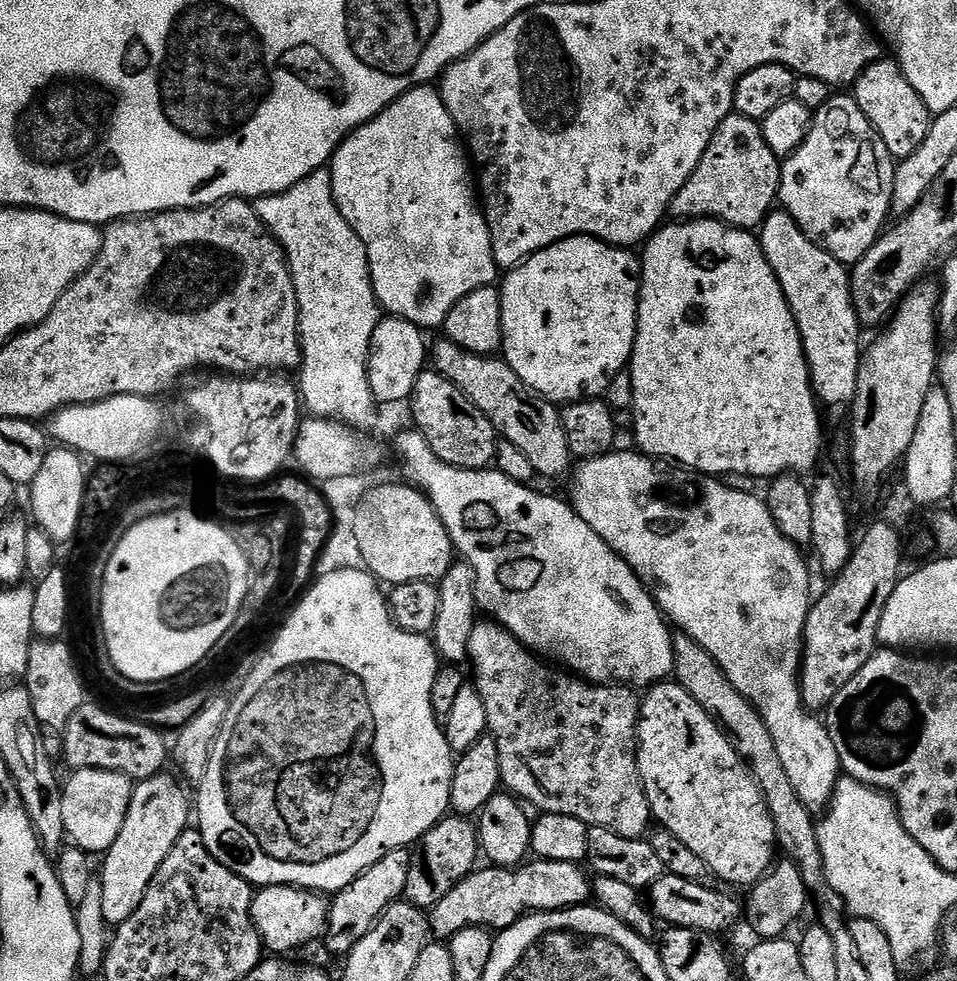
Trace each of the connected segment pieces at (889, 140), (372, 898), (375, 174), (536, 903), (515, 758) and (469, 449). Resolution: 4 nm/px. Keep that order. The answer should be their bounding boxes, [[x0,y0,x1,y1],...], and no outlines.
[[854,58,933,161],[322,848,413,958],[330,86,498,330],[428,858,593,942],[468,622,654,839],[410,370,498,472]]

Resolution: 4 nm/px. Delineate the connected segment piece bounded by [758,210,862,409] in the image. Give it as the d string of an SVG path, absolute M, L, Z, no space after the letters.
M773 210L768 213L768 217L758 229L758 239L762 246L762 254L766 254L766 262L770 262L770 270L774 270L782 286L782 294L786 302L790 302L790 310L798 322L798 334L802 338L812 379L812 391L816 393L817 401L824 408L826 406L847 409L854 402L858 390L858 370L862 355L862 343L860 344L862 325L854 310L849 269L837 262L826 250L810 242L810 238L802 234L794 218L790 218L790 214L783 210Z

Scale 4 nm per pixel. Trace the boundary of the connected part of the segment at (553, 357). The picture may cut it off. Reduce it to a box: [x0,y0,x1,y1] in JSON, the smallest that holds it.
[499,236,640,406]

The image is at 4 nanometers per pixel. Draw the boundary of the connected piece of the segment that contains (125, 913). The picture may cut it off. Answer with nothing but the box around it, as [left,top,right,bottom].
[98,775,190,926]

